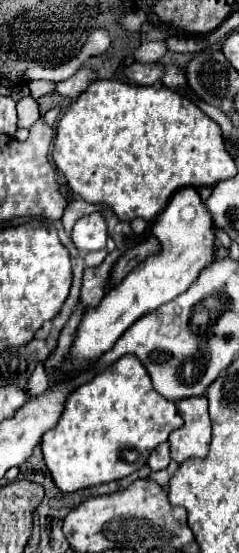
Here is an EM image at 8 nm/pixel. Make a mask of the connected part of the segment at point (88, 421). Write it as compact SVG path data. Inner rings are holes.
M124 356L68 394L58 424L44 434L40 446L54 484L70 494L136 472L146 464L150 452L180 426L176 404L152 388L136 356Z

